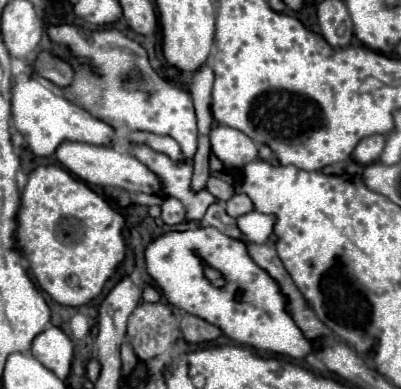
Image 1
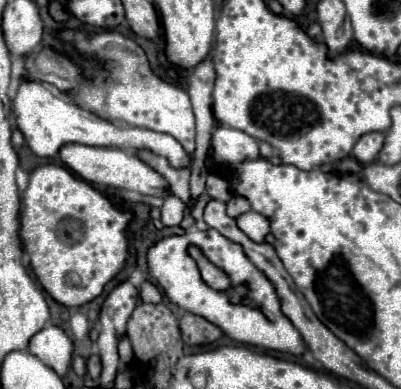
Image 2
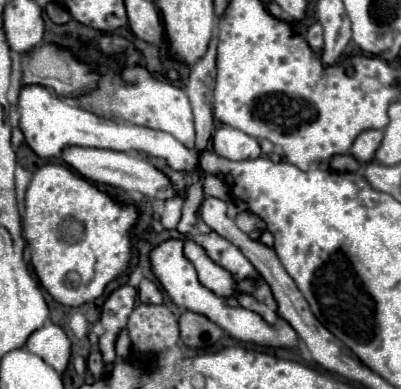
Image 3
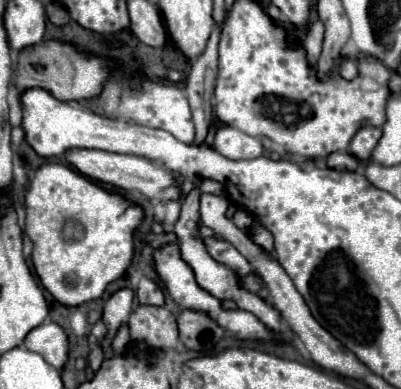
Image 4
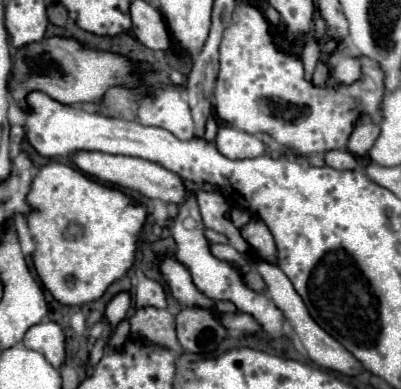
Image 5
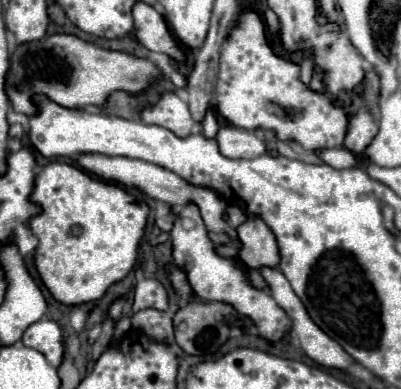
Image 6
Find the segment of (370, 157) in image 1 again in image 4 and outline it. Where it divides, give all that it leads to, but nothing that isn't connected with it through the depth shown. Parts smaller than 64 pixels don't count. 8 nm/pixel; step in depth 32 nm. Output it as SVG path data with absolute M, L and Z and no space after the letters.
M370 124L358 128L358 132L354 134L354 138L350 140L350 146L348 146L350 154L360 158L360 160L368 160L370 154L372 154L372 148L376 146L380 136L382 136L382 130L374 128Z

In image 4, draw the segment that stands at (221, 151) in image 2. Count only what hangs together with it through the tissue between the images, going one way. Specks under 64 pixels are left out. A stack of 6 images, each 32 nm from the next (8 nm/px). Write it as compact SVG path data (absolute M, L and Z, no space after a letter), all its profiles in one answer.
M220 126L216 130L214 148L230 160L256 158L256 156L264 154L264 146L258 138L248 136L248 134L240 132L238 128L232 128L232 126Z

